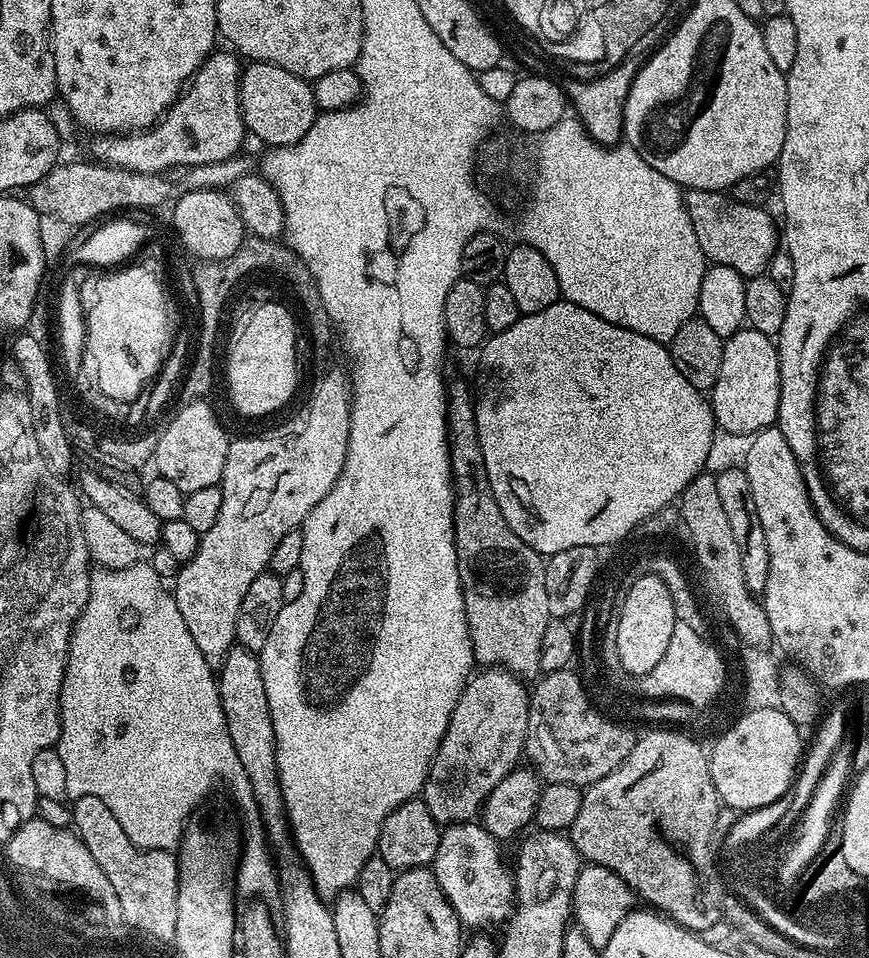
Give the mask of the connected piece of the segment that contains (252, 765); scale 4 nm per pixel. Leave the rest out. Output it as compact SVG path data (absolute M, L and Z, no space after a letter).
M239 646L230 649L218 669L218 687L220 708L224 711L234 754L238 754L238 762L242 762L242 770L248 775L255 811L261 812L262 831L269 845L280 844L289 839L290 829L280 789L272 711L262 682L259 655Z

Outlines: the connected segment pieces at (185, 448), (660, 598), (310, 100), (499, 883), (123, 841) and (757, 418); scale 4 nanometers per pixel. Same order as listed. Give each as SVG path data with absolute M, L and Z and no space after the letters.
M204 398L189 399L188 405L169 422L168 429L164 428L158 438L155 471L162 478L170 478L170 482L174 482L174 486L178 486L178 490L185 494L219 484L226 466L230 436L224 433L215 410L208 402Z
M652 572L637 576L625 590L624 600L618 605L614 619L616 656L621 666L629 672L629 677L641 676L658 666L662 654L666 654L666 645L670 642L670 633L674 631L676 622L670 590L666 590L662 578Z
M252 62L240 74L240 109L245 129L272 148L285 148L298 142L314 126L318 107L313 85L282 66Z
M480 822L450 824L441 831L438 854L434 854L430 867L465 929L488 930L491 924L503 925L512 914L516 881L500 848L501 841L494 839Z
M78 796L71 801L71 827L77 836L90 850L94 862L106 874L110 886L114 886L114 894L118 894L118 902L122 905L124 921L129 929L144 928L151 939L156 942L172 942L178 920L178 878L180 865L172 852L146 850L134 846L130 838L126 838L122 826L118 826L118 818L110 814L109 808L93 796Z
M744 326L724 340L722 370L718 370L718 382L711 390L710 403L717 429L730 434L752 436L777 423L780 415L780 353L773 337Z

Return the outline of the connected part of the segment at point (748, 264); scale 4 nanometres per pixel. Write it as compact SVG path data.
M687 189L684 193L686 210L690 214L690 226L694 226L694 238L702 246L705 261L713 265L733 267L742 277L751 278L767 273L772 255L778 251L778 224L763 207L755 208L739 204L723 191Z

